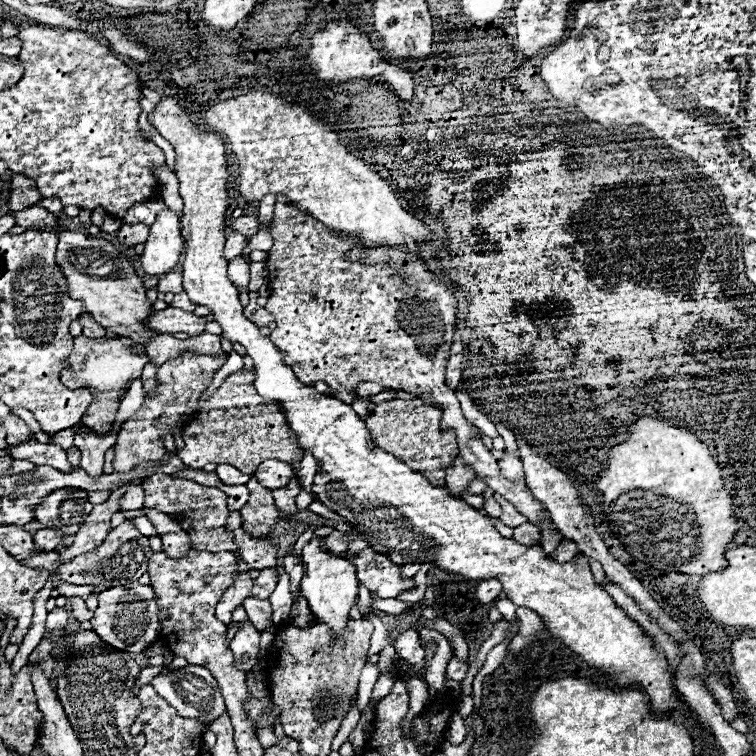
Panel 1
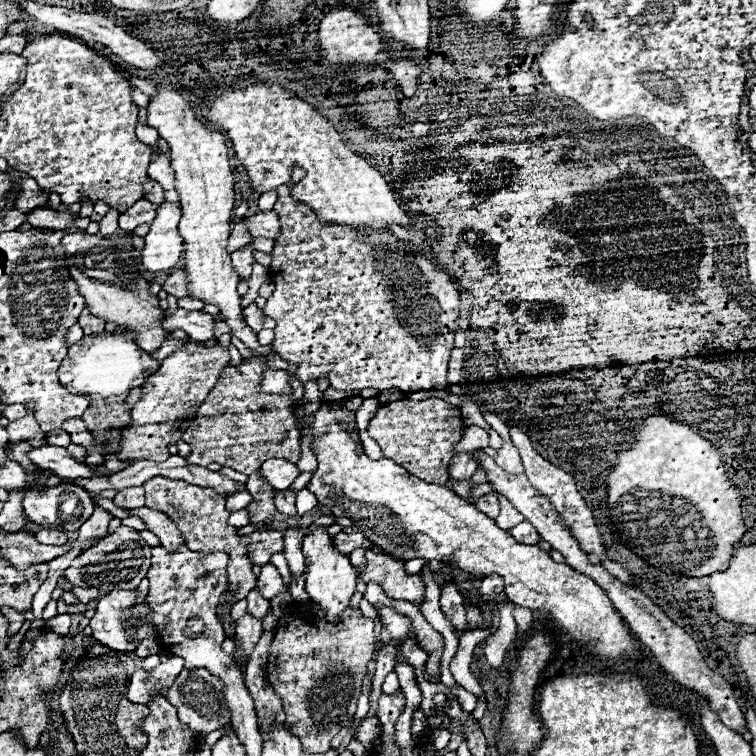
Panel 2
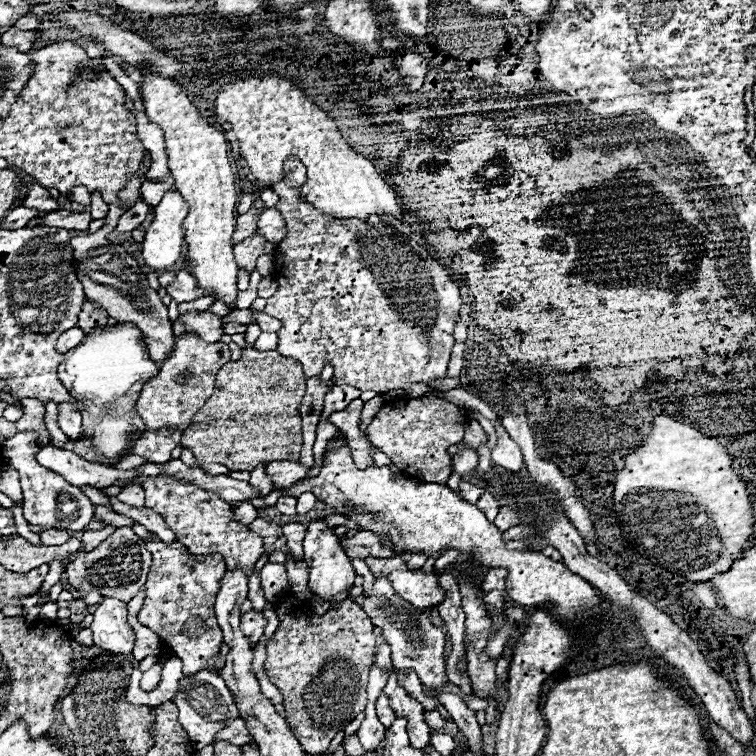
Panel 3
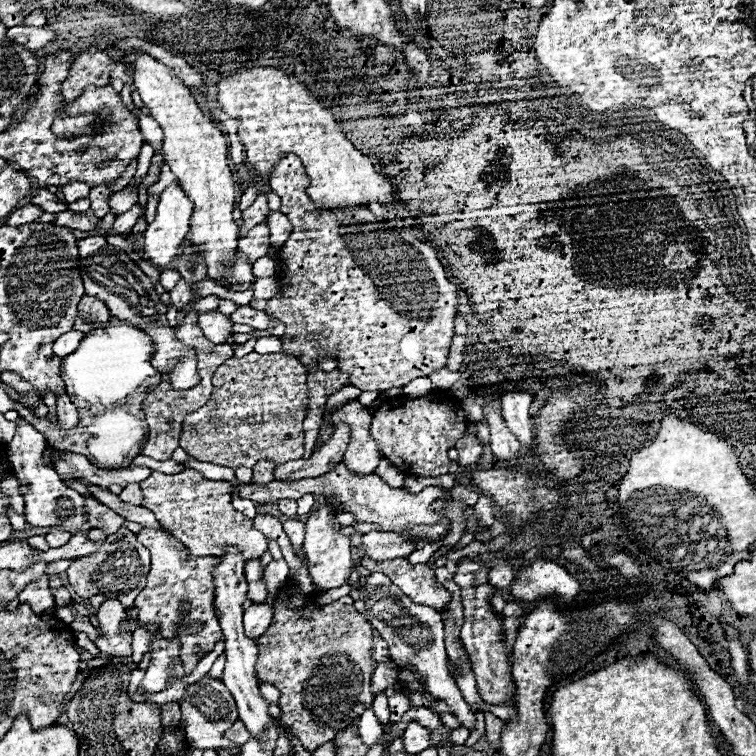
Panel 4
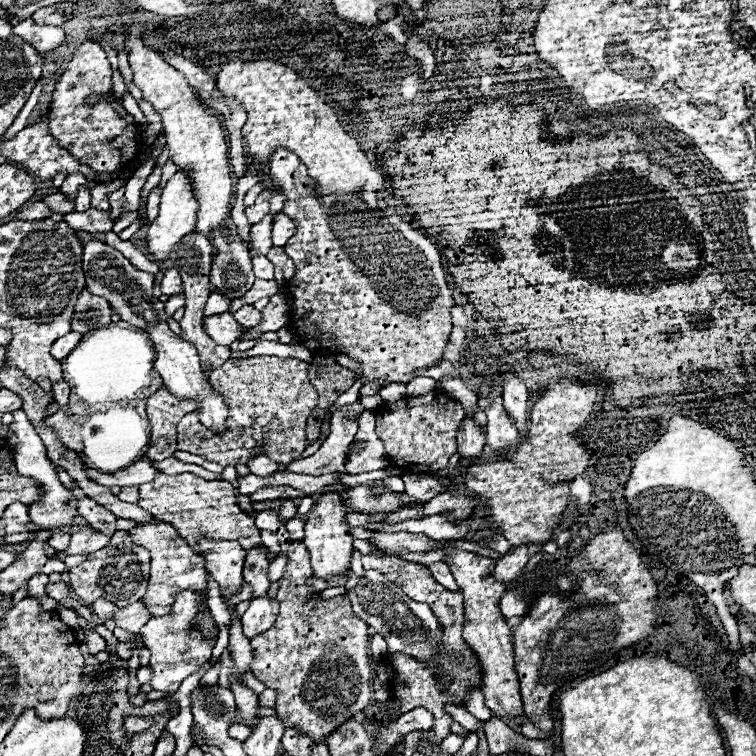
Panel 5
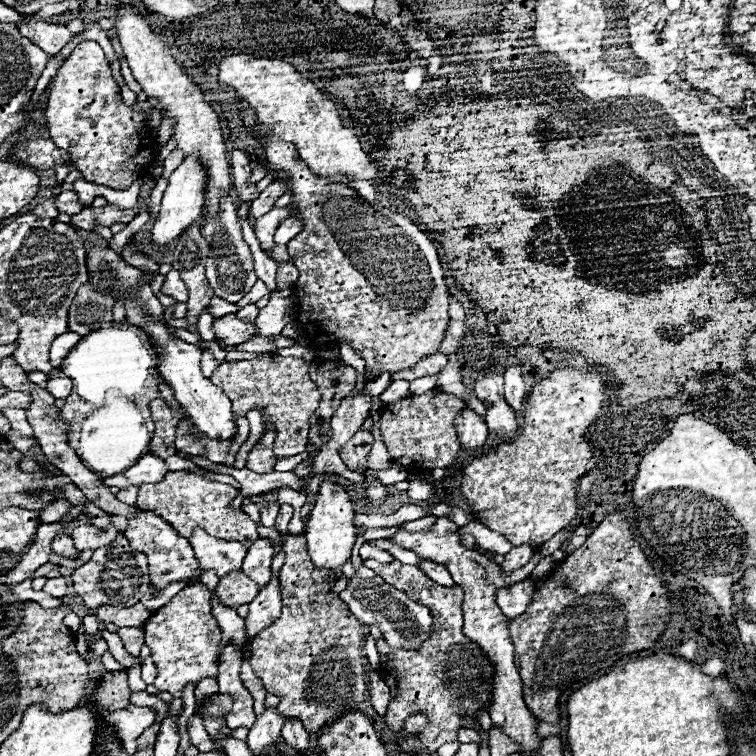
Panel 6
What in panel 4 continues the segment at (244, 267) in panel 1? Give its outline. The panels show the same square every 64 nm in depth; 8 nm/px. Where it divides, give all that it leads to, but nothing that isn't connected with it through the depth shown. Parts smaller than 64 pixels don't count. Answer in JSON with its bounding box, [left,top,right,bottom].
[238,222,270,264]

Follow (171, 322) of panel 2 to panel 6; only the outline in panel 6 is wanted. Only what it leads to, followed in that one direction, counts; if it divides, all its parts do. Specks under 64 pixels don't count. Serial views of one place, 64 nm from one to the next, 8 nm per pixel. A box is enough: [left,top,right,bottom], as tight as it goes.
[212,314,256,346]

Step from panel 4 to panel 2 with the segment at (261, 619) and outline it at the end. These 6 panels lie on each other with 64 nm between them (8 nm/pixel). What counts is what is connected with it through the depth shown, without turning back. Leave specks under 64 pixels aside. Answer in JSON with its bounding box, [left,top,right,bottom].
[236,614,262,656]

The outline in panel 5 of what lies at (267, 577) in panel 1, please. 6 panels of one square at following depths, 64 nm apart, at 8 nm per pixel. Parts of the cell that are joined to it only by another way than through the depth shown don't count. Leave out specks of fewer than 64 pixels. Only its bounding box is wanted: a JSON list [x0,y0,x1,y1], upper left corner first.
[268,554,288,582]

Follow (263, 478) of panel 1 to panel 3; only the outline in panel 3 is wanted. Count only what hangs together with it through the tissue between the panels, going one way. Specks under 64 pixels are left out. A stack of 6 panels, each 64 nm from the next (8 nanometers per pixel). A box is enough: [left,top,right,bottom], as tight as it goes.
[266,460,310,488]

